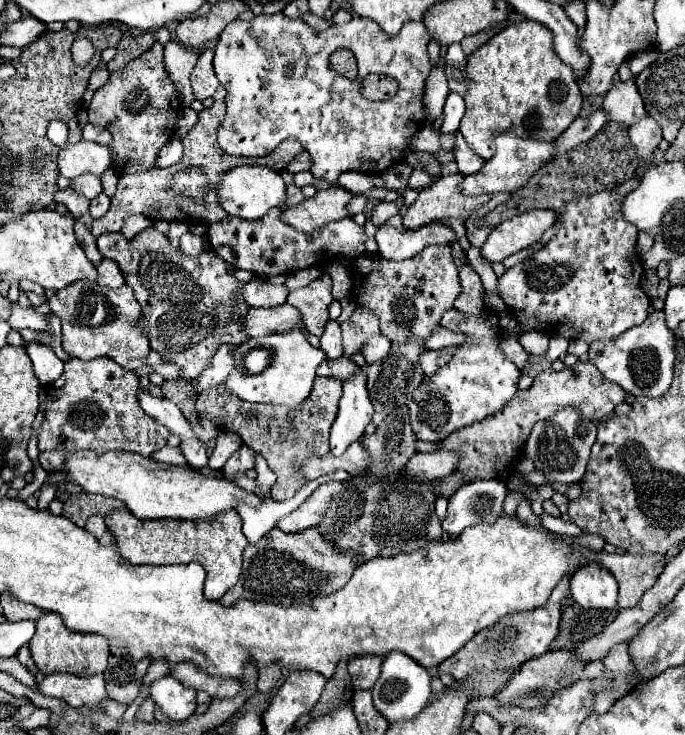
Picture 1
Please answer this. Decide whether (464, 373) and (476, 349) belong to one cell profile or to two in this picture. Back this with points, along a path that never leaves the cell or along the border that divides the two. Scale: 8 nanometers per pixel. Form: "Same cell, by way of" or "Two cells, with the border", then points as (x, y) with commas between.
Same cell, by way of (457, 363)

